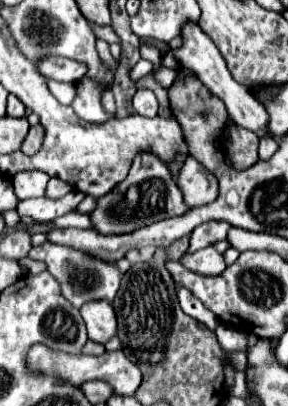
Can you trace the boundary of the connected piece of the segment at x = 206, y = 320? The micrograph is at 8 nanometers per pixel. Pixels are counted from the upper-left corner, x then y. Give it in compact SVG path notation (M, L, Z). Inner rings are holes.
M176 286L176 292L178 292L180 306L182 306L182 310L184 310L188 316L192 316L194 320L210 326L210 330L216 330L216 326L220 324L218 318L216 318L198 298L194 298L184 286Z

